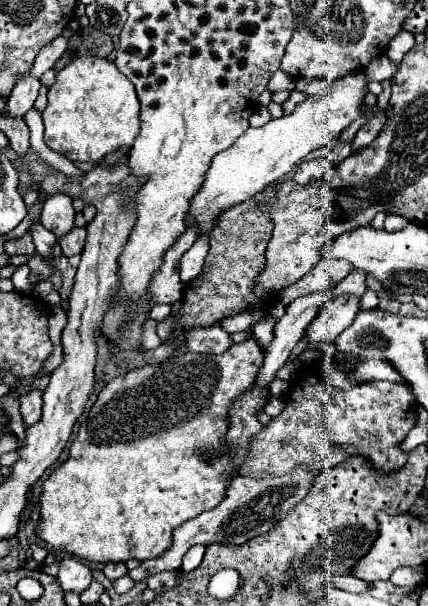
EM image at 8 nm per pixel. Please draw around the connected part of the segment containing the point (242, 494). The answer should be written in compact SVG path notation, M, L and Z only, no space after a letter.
M301 465L299 469L293 469L291 473L287 473L283 477L263 477L263 479L261 477L259 479L243 477L243 475L231 477L229 489L227 489L225 499L221 501L219 507L215 507L211 511L205 511L205 513L197 515L195 519L189 519L181 527L177 527L173 531L171 547L161 557L151 559L151 561L143 561L137 569L129 571L128 576L133 581L143 581L143 579L147 579L147 577L151 577L155 573L169 571L169 569L179 569L183 555L189 551L189 547L193 547L197 543L199 545L211 545L211 543L243 545L245 541L267 533L299 501L303 501L303 497L311 489L313 481L315 481L315 475L305 465Z

